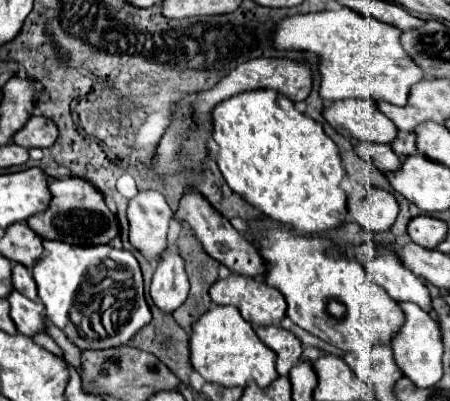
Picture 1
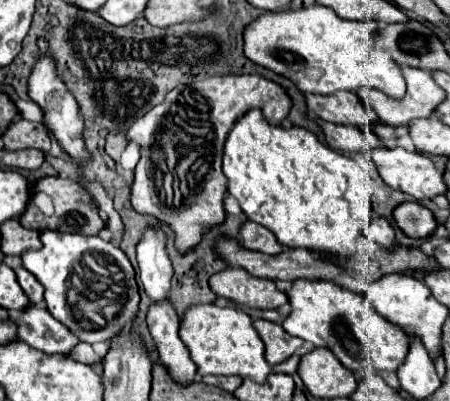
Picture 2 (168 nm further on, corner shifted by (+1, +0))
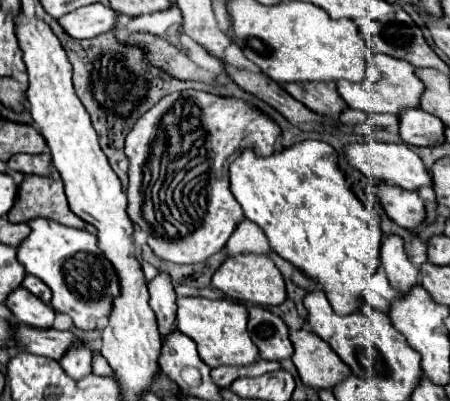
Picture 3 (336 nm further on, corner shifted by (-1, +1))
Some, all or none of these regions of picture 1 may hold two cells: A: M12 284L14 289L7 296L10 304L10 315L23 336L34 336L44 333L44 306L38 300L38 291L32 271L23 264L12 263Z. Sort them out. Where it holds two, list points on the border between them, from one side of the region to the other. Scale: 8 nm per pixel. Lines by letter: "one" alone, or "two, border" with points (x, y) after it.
A: two, border (14, 289), (30, 299), (37, 300)

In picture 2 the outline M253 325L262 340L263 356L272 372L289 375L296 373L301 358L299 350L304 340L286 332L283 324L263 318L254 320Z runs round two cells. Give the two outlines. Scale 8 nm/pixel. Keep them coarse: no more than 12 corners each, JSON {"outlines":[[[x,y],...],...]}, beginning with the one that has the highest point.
{"outlines":[[[259,318],[254,329],[270,367],[299,352],[304,344],[283,324]],[[301,353],[272,366],[272,372],[293,375]]]}

